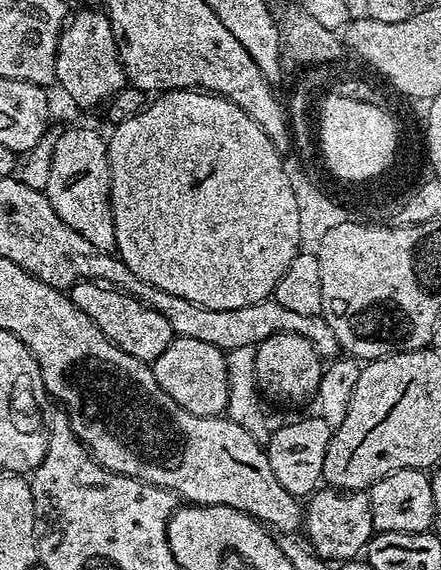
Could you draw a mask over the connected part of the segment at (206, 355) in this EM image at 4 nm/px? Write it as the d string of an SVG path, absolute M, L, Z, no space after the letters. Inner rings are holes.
M172 336L169 347L157 355L151 370L161 391L165 391L165 395L169 395L177 407L189 411L189 415L217 417L226 410L227 359L224 350L213 347L213 343Z

